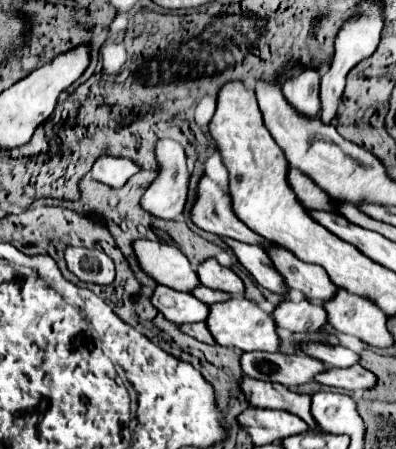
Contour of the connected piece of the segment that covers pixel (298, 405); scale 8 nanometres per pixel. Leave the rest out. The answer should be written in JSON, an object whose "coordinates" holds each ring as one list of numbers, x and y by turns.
{"coordinates":[[244,378,240,386,252,406,284,410,284,412,296,414,304,422,308,422,310,430,318,430,318,424,314,424,314,418,310,414,310,396,308,394,294,394,284,386,278,386,272,382,258,382,254,378]]}

